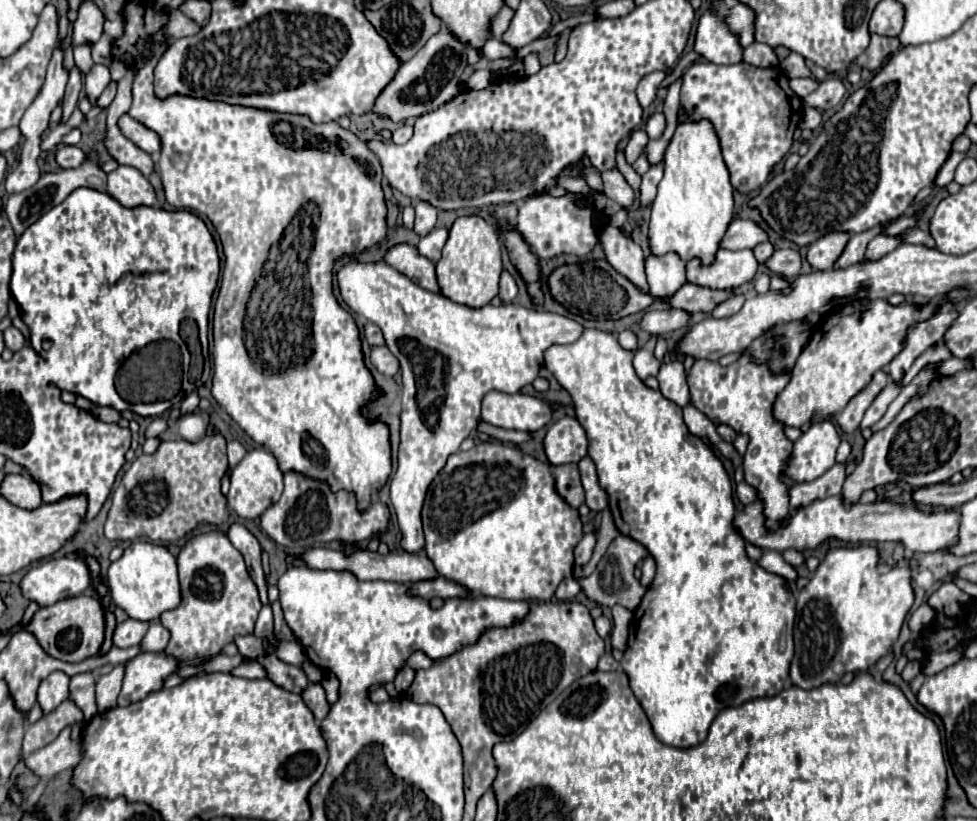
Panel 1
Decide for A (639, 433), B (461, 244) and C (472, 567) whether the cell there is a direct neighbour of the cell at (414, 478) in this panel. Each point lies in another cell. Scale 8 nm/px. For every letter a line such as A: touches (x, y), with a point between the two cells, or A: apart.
A: touches (559, 344)
B: touches (463, 303)
C: touches (422, 526)

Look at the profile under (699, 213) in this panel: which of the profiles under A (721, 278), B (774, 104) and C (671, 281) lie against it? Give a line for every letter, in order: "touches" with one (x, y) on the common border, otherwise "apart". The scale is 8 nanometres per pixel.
A: touches (700, 262)
B: touches (719, 145)
C: touches (669, 253)

